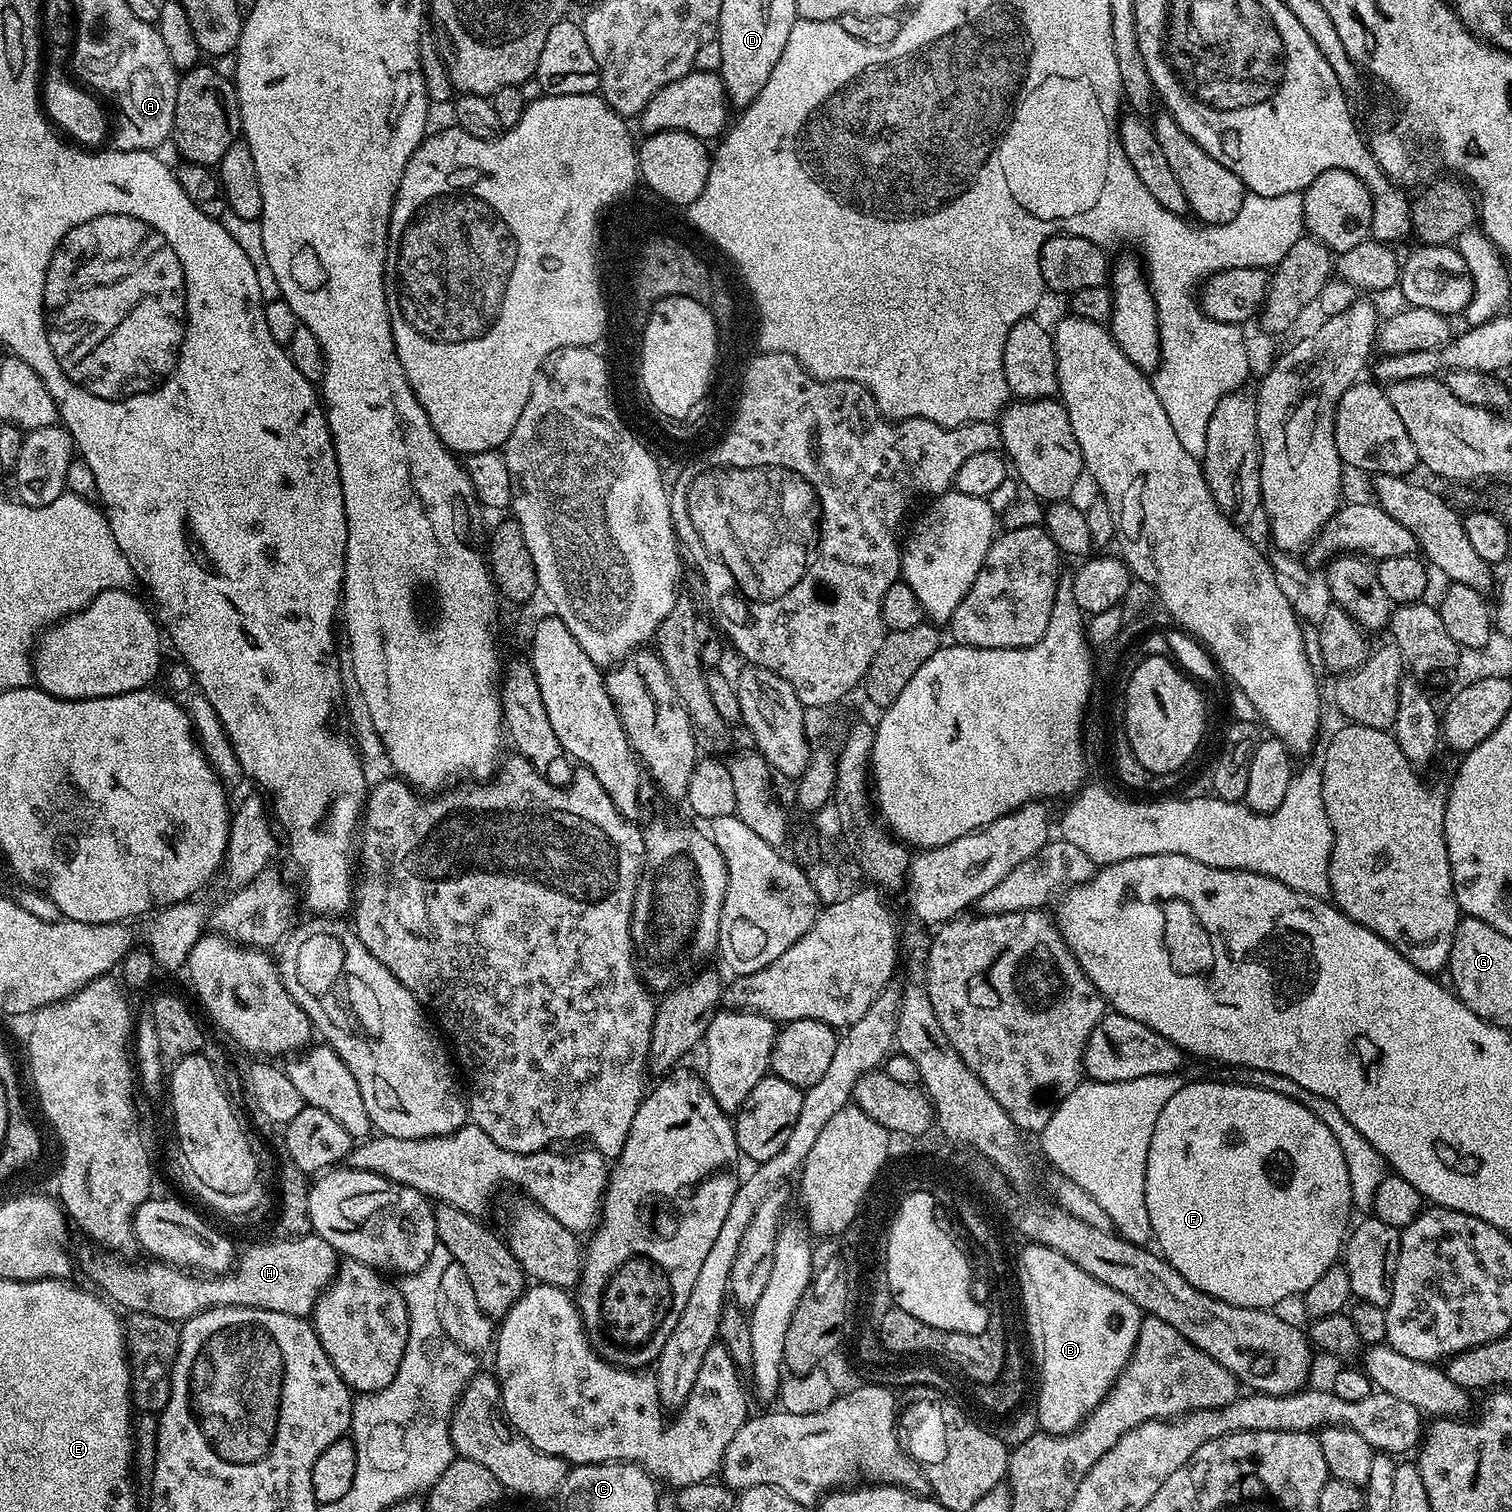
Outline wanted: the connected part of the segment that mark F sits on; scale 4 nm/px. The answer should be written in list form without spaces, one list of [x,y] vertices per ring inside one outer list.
[[[1204,1080],[1201,1084],[1185,1083],[1183,1088],[1176,1091],[1174,1098],[1162,1106],[1162,1114],[1158,1114],[1158,1122],[1154,1122],[1154,1134],[1150,1134],[1150,1150],[1146,1158],[1146,1210],[1150,1214],[1150,1226],[1159,1255],[1168,1261],[1171,1268],[1178,1270],[1178,1274],[1182,1274],[1190,1286],[1234,1306],[1271,1309],[1276,1306],[1272,1304],[1280,1304],[1291,1296],[1299,1297],[1310,1290],[1310,1286],[1314,1286],[1314,1282],[1326,1274],[1329,1266],[1337,1263],[1350,1228],[1348,1215],[1353,1214],[1354,1207],[1346,1158],[1343,1157],[1338,1138],[1330,1132],[1325,1122],[1320,1121],[1306,1106],[1282,1094],[1254,1088],[1244,1082],[1211,1084]]]

